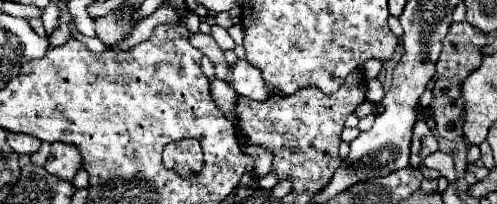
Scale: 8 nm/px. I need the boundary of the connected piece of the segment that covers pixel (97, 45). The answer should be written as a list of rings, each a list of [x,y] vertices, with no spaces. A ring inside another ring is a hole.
[[[73,29],[71,33],[73,33],[73,37],[75,37],[75,39],[79,39],[81,43],[85,43],[85,45],[87,45],[87,49],[89,49],[93,55],[99,55],[99,53],[103,53],[103,51],[107,51],[107,49],[109,49],[109,47],[107,47],[99,37],[85,37],[85,35],[81,35],[77,29]]]

